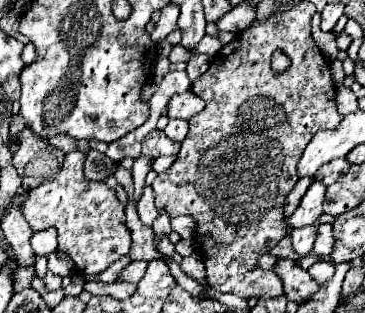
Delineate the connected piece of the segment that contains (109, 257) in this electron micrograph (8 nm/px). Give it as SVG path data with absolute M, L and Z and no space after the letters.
M80 150L66 154L56 178L28 192L22 214L32 232L36 232L36 220L44 220L42 228L54 226L58 230L58 250L66 252L74 260L80 274L96 276L130 252L132 238L126 226L124 204L118 200L116 192L106 186L106 182L94 182L84 176L84 160L86 154Z

